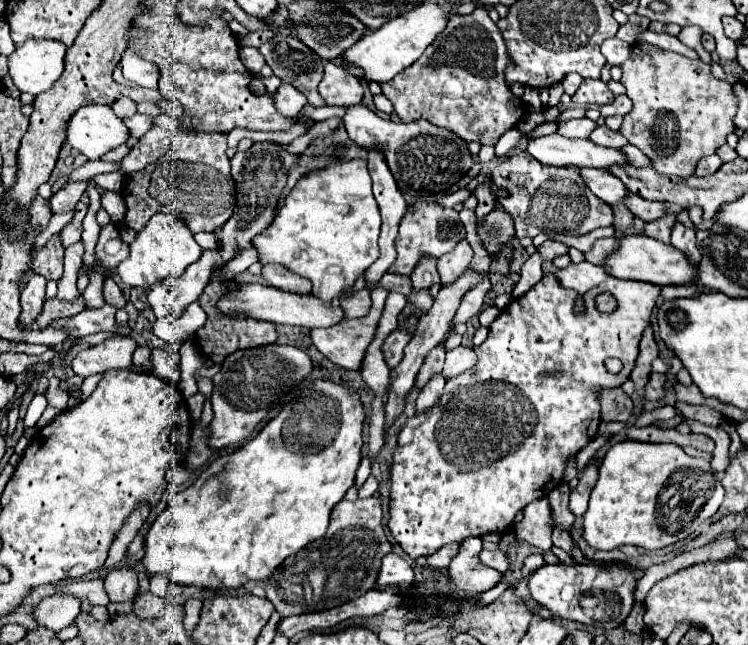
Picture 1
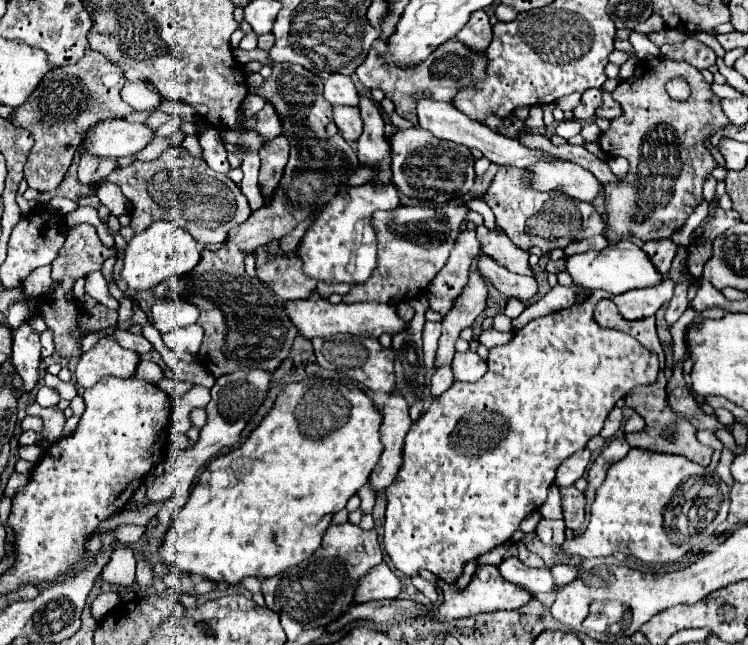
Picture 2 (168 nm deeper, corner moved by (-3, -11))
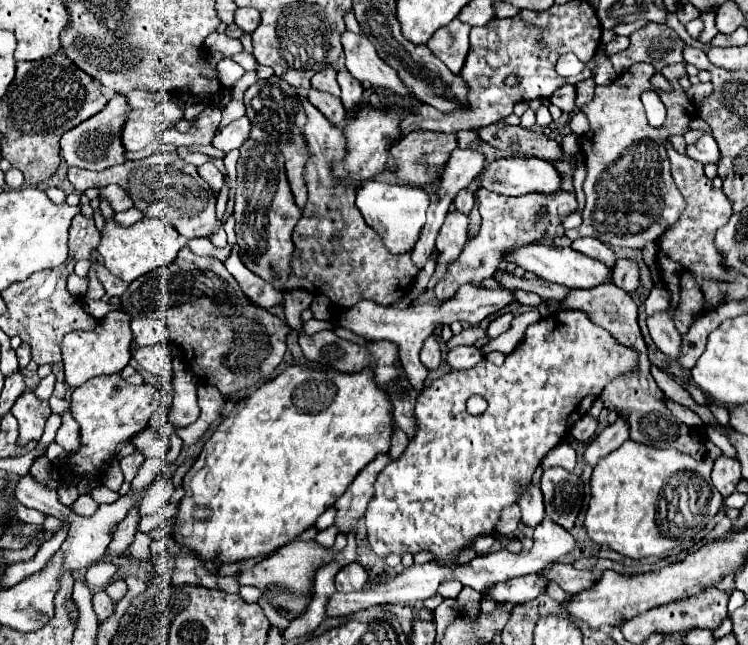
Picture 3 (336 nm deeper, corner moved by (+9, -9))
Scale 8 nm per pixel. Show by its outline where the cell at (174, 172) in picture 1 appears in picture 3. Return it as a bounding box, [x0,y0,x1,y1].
[68,153,220,237]

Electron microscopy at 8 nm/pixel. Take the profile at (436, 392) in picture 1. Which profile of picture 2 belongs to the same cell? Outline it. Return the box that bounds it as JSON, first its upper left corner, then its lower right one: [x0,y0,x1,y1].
[432,365,454,397]

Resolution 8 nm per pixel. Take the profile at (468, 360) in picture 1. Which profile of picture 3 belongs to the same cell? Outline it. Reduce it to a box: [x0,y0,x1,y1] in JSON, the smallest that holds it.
[448,345,482,369]

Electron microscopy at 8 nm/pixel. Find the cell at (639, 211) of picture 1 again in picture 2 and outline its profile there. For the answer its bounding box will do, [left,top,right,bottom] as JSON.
[600,57,730,241]

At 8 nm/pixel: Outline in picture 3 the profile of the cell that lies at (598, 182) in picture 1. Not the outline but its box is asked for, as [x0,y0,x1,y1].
[478,157,560,197]

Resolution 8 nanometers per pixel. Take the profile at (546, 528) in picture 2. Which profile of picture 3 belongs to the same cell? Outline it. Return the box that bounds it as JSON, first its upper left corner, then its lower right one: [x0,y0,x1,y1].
[518,485,544,527]

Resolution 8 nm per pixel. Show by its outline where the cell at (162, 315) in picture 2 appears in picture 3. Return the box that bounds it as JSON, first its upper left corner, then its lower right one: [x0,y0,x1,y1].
[130,319,168,347]

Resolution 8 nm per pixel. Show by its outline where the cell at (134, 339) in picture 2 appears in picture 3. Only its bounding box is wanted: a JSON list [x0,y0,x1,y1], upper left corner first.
[132,343,172,379]

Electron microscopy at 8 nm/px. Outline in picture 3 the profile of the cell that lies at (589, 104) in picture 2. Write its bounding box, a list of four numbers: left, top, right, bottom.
[550,85,576,113]

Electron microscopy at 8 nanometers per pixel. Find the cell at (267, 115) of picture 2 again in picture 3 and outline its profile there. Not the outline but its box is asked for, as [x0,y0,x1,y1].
[212,117,250,153]

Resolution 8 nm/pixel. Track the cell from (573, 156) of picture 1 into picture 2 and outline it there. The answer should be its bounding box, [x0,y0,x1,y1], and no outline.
[418,99,560,167]

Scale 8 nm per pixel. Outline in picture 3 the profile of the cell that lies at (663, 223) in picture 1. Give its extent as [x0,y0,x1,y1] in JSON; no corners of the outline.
[612,259,638,293]

